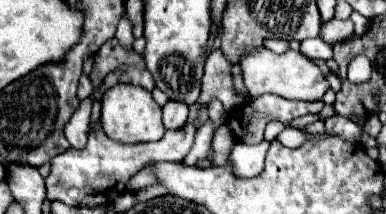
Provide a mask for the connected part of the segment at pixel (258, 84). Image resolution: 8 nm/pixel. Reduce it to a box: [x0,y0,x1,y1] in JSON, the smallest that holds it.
[239,48,329,102]

